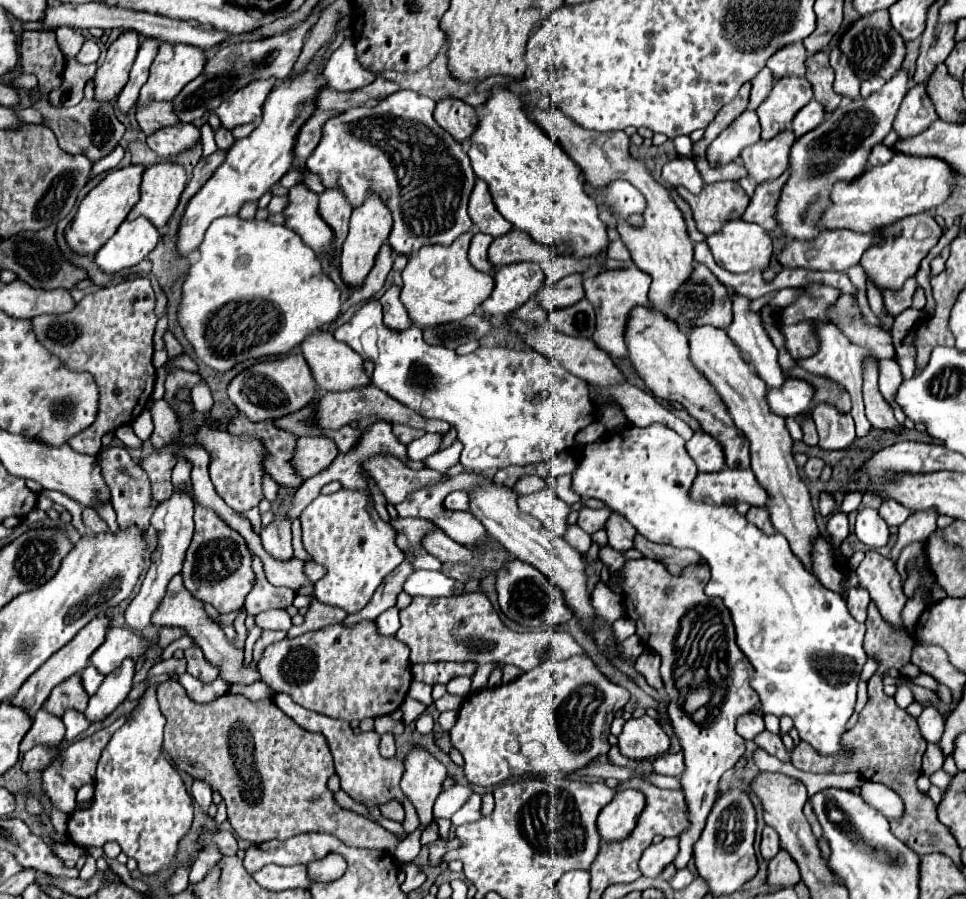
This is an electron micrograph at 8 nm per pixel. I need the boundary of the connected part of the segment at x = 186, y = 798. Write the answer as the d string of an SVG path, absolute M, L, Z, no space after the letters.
M150 685L140 699L138 707L132 713L132 719L120 727L98 761L96 777L94 777L94 803L88 809L78 809L68 817L68 837L78 847L104 847L106 843L114 841L122 847L122 853L134 857L138 863L138 871L142 875L154 875L162 869L170 869L174 865L178 843L190 831L194 805L192 797L186 791L186 785L170 765L166 757L162 757L162 729L164 729L164 715L156 703L156 685Z

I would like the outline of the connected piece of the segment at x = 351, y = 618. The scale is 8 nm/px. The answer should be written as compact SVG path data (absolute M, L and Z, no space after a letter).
M406 559L398 569L394 569L394 571L384 579L384 583L376 589L376 593L372 595L370 603L368 603L364 609L360 609L358 613L352 613L352 615L348 615L348 619L344 619L344 625L350 627L350 625L356 625L356 623L360 623L360 621L376 621L376 617L378 617L380 613L384 613L386 609L394 607L394 605L396 605L396 597L398 597L398 593L402 591L402 585L404 585L406 577L408 577L412 571L414 571L414 569L408 565L408 559Z

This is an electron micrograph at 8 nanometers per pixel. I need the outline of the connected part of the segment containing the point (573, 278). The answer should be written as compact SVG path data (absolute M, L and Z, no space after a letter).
M580 273L568 275L568 277L560 279L558 283L544 287L540 293L534 295L534 301L546 313L550 313L554 309L570 307L570 305L578 303L580 299L584 299L584 287L582 287L582 275Z

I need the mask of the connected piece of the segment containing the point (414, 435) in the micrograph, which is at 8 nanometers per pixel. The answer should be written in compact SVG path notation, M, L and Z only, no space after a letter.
M392 425L392 431L394 431L394 435L396 435L396 439L400 441L400 443L412 443L414 439L418 439L418 437L422 437L424 435L424 431L418 431L418 429L412 429L412 427L408 427L408 425Z

